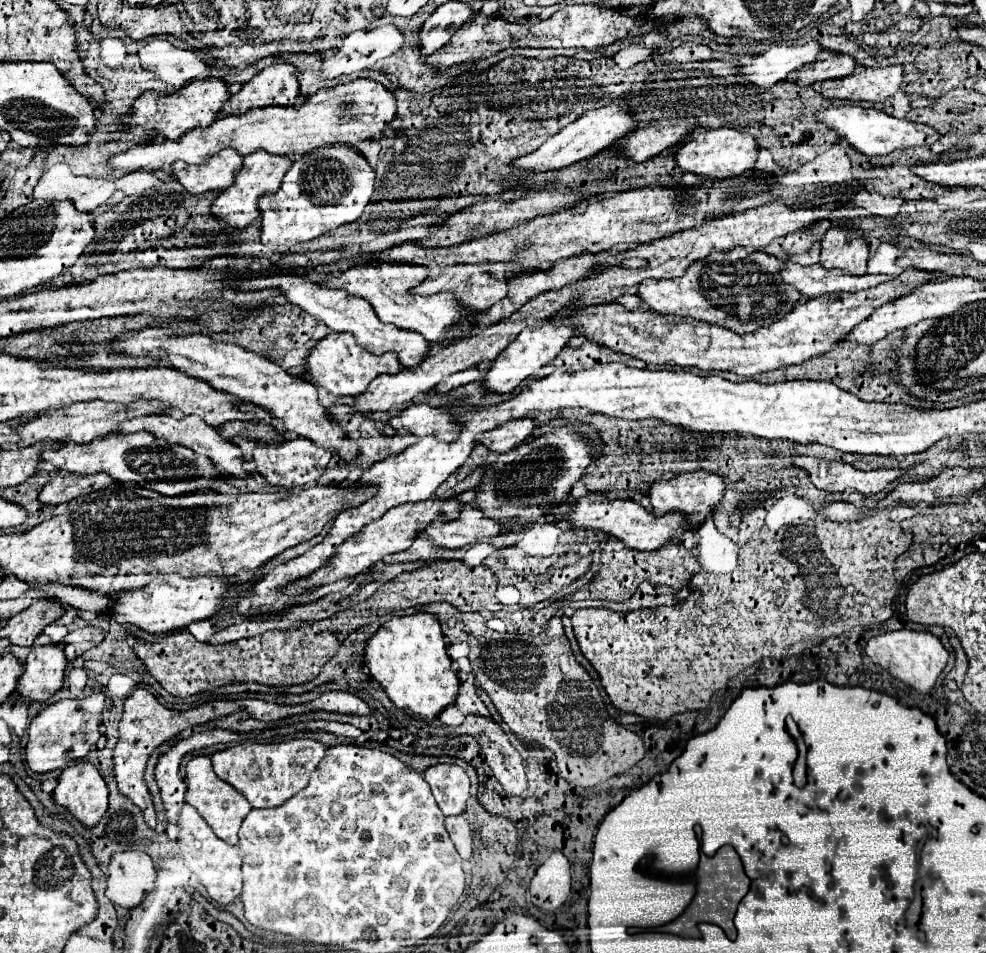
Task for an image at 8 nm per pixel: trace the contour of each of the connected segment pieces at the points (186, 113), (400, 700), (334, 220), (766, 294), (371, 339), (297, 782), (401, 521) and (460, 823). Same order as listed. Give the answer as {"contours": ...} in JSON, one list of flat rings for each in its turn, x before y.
{"contours":[[[207,78,207,80,195,80,187,86,183,86,181,90,173,92,173,94,163,94,163,92,153,92,147,90,143,92,135,104,133,104,133,112,125,114,119,118,121,126,141,126,147,136,155,138,157,134,161,134,163,138,169,140,179,140,185,132,195,130,195,128,207,128,209,124,213,124,217,120,217,112,221,110,221,106,231,98,231,94,227,92,227,84,221,82,219,78]],[[433,614,393,616,367,642,365,664,397,708,421,716,427,722,437,718,457,698,459,676,451,668,447,644,439,620]],[[319,148,317,152,309,152,303,158,295,160,295,164,287,170,281,188,275,194,265,194,259,198,261,212,261,242,263,244,299,244,315,240,323,234,333,232,343,224,357,222,363,214,363,208,369,204,375,184,375,172,369,162,353,148]],[[733,248,729,252,713,252,707,260,693,262,681,278,645,280,639,286,639,298,659,314,691,316,737,334,755,332,787,316,803,300,797,288,781,280,781,268,783,262,779,258,759,250]],[[271,274,271,276,253,276,253,278,237,278,235,284,241,290,265,290,265,288,281,288,287,302,301,306,305,312,309,312,311,316,315,316,317,320,325,322,331,330,335,332,349,332,357,338,357,342,373,352,373,354,385,354,385,352,395,352,401,360,401,364,405,368,415,368,417,364,421,364,429,352,431,352,431,344,417,332,411,330,399,330,393,324,383,324,377,314,373,312,373,308,357,298,357,296,349,296,345,290,329,290,323,288,315,282,311,282,305,276,295,276,295,274]],[[291,740,281,744,235,744,211,756,215,774,241,792,253,808,281,806,309,784,311,774,325,756,327,746,317,740]],[[455,496,447,498,447,500,425,500,421,504,401,504,397,508,391,508,385,516,367,524,357,536,351,536,349,540,345,540,341,544,337,556,333,558,331,568,321,568,313,576,299,580,297,584,287,586,285,592,289,592,291,596,297,596,297,592,305,592,305,590,317,588,321,584,331,584,331,582,337,582,341,578,353,578,353,576,369,570,373,564,381,562,385,556,407,550,413,544,413,540,417,538,417,534,423,532,433,520,437,520,437,518,453,520,459,516,459,512,461,512,461,502]],[[459,814,459,816,445,818,445,830,451,836,459,856,463,860,469,860,471,854,473,854,473,846,471,846,473,844,473,834,471,834,471,828,469,828,469,822,465,820,465,816]]]}

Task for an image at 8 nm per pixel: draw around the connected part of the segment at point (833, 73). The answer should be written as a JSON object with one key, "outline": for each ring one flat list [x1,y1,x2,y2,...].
{"outline":[[835,54,835,56,827,56,825,60,817,60,813,64,803,66,801,70,797,70,793,74,793,80,799,86,811,86,811,84,823,82,823,80,845,78,855,68,857,68,857,64,855,64,855,60,851,56,847,56,847,54]]}

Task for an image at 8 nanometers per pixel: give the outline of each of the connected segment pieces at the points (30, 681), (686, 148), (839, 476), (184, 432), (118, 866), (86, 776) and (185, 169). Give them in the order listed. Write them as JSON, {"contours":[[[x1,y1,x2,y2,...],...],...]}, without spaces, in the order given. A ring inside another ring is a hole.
{"contours":[[[37,646,31,648,25,672,17,684,15,694,9,700,45,702,63,686,67,658,63,646]],[[717,128,717,130,701,132,695,138,691,138,689,142,681,144,677,148,675,160,677,160,679,168,685,172,693,172,693,174,699,174,705,178,721,180,721,178,741,176,747,170,755,170,757,154,759,154,759,146,751,134,733,130,733,128]],[[791,456,793,466,803,468,813,486,827,492,859,492,863,496,873,496,885,490,891,482,903,478,907,472,897,468,879,468,871,472,857,470,843,462,829,462,821,458,807,456]],[[161,414,161,416,133,418,133,420,125,420,125,422,121,424,121,432,137,432,137,430,151,432,153,436,165,438,165,440,169,440,169,442,181,442,181,444,185,444,187,448,191,448,191,450,195,450,195,452,199,452,199,454,209,456,209,458,213,460,215,468,217,468,221,474,239,476,237,470,243,474,243,466,237,466,237,468,235,468,235,460,239,460,239,458,243,456,241,450,239,450,235,444,223,440,213,426,209,426,207,422,203,422,203,420,197,418,197,416,185,416,185,418,181,418,181,420,175,420,175,418,171,418,171,416]],[[135,850,113,854,113,860,109,860,105,896,121,908,139,906,145,900,145,896,153,890,153,861,160,858,152,859,145,852]],[[81,760,63,770,53,802,83,826,93,828,107,812,107,784,93,764]],[[225,148,205,160,203,164,171,164,173,176,193,196,209,190,225,190,233,184,235,172,241,168,243,158,233,148]]]}

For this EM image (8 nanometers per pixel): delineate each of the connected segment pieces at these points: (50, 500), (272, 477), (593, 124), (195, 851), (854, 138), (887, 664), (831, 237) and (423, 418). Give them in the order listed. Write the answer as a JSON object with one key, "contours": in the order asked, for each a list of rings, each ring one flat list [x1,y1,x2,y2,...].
{"contours":[[[103,472,93,474,93,476,77,476,77,474,55,476,39,492,39,502,47,504,47,506,65,504,65,502,71,502,73,498,91,494,91,492,101,490,101,488,107,488,111,482,113,482,113,478,109,478]],[[295,438,285,442,281,448,269,448,269,446,257,446,253,450,253,462,257,464,257,472,267,480,271,486,281,486,287,490,293,488,303,488,303,486,313,486,317,478,325,472,333,452,325,450,311,440,305,438]],[[611,102,609,106,603,106,599,110,589,110,587,114,583,114,581,118,577,118,575,122,571,122,567,128,563,128,559,134,555,134,553,138,549,138,539,150,517,158,513,164,517,168,525,168,525,170,535,170,535,172,547,172,547,170,559,170,571,164,577,164,585,158,595,156,597,152,609,148,615,140,623,138,625,134,629,134,631,130,635,130,635,122,633,122,633,112,627,112,627,104,625,102]],[[183,804,181,814,179,814,179,838,177,838,177,842,179,842,183,858,187,860,193,874,207,888,211,900,227,906,241,894,243,876,241,876,239,846,225,844,221,838,217,838,213,834,213,830,207,826,207,822,197,812,193,812,193,808,189,804]],[[839,106,839,108,829,108,825,112,819,112,817,118,825,122,829,128,837,130,843,140,847,140,853,148,857,148,861,154,867,156,885,156,891,154,893,150,909,148,909,146,931,146,941,138,937,130,925,124,909,122,909,120,899,120,893,116,887,116,881,110,875,108,863,108,863,106]],[[895,630,895,632,875,636,867,642,865,654,875,664,883,666,891,676,909,684,917,692,929,692,949,660,949,652,945,650,945,646,937,636,929,632,915,632,915,630]],[[837,224,827,230,821,240,821,266,827,270,849,270,855,276,867,272,869,242,863,234,855,234,851,226]],[[413,404,403,410,399,418,405,430,417,438,437,436,437,440,457,440,457,424,453,424,445,412,437,412,437,408,431,408,427,404]]]}

